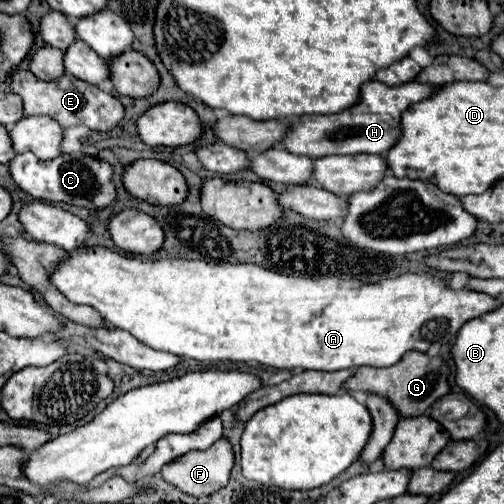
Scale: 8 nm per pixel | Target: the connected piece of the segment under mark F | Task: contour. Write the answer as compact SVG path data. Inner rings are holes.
M226 439L216 441L212 447L208 447L206 451L192 451L186 453L184 457L164 465L160 469L160 475L166 483L170 483L172 487L176 487L178 491L192 495L192 497L206 497L216 493L218 489L222 489L228 483L230 471L234 467L234 453L232 453L232 445Z

